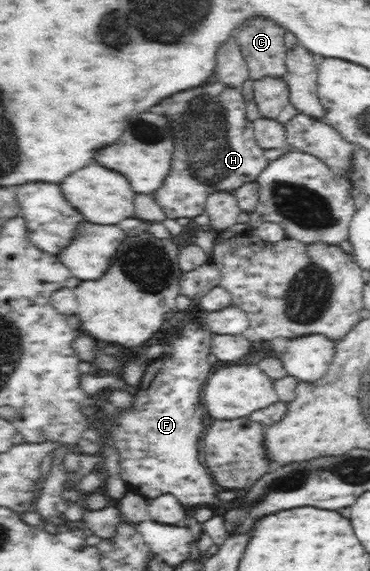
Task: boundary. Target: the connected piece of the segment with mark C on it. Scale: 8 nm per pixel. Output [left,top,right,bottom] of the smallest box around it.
[232,21,288,81]

